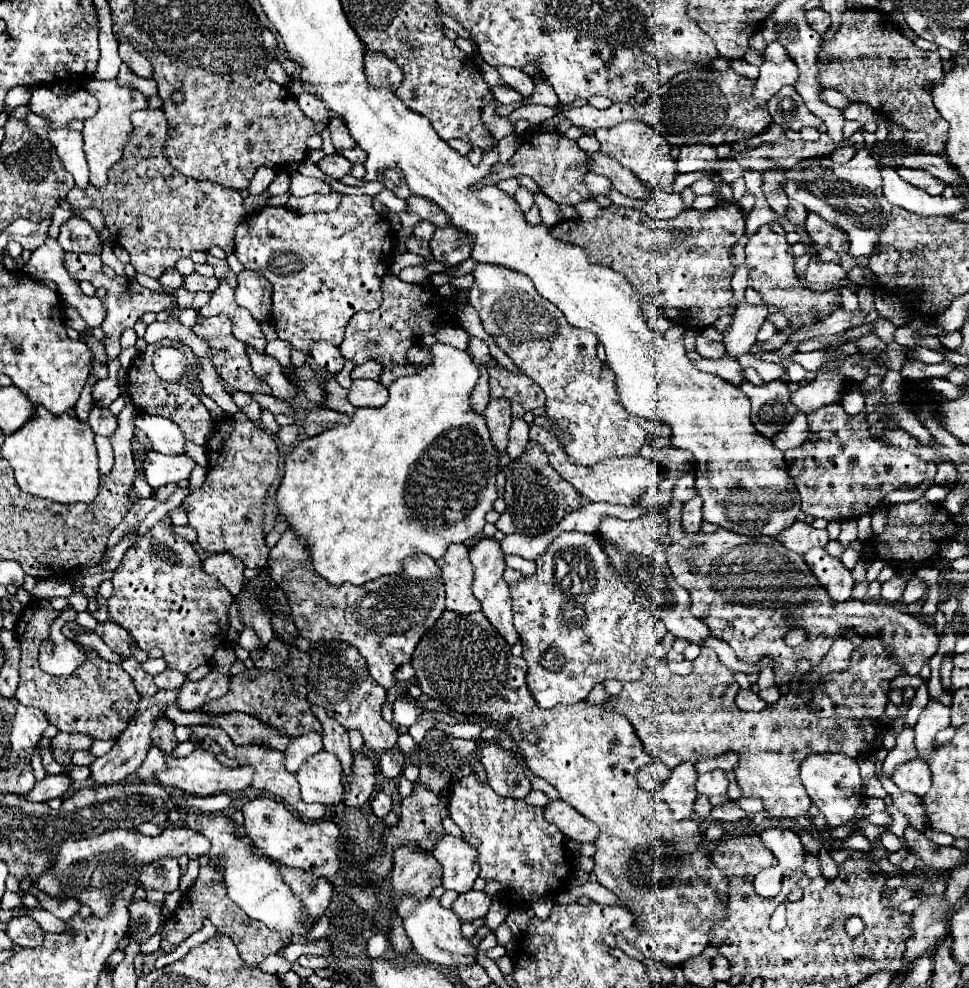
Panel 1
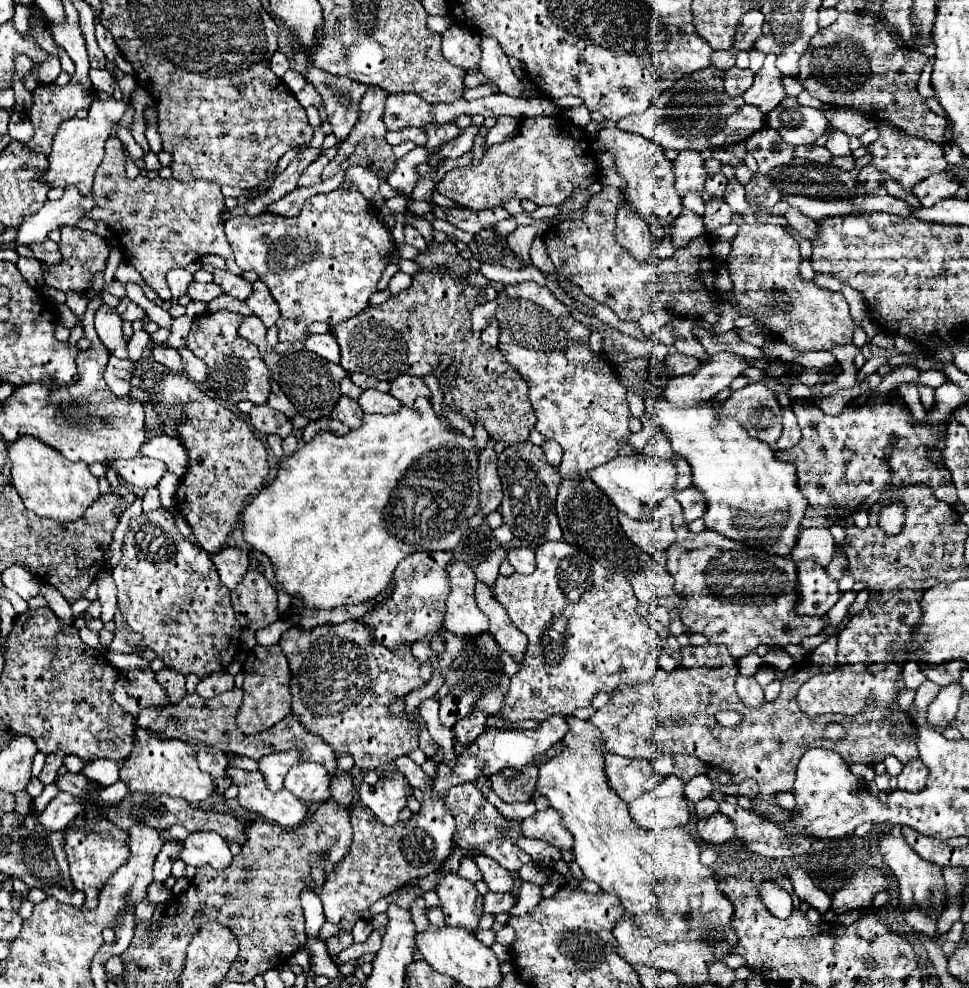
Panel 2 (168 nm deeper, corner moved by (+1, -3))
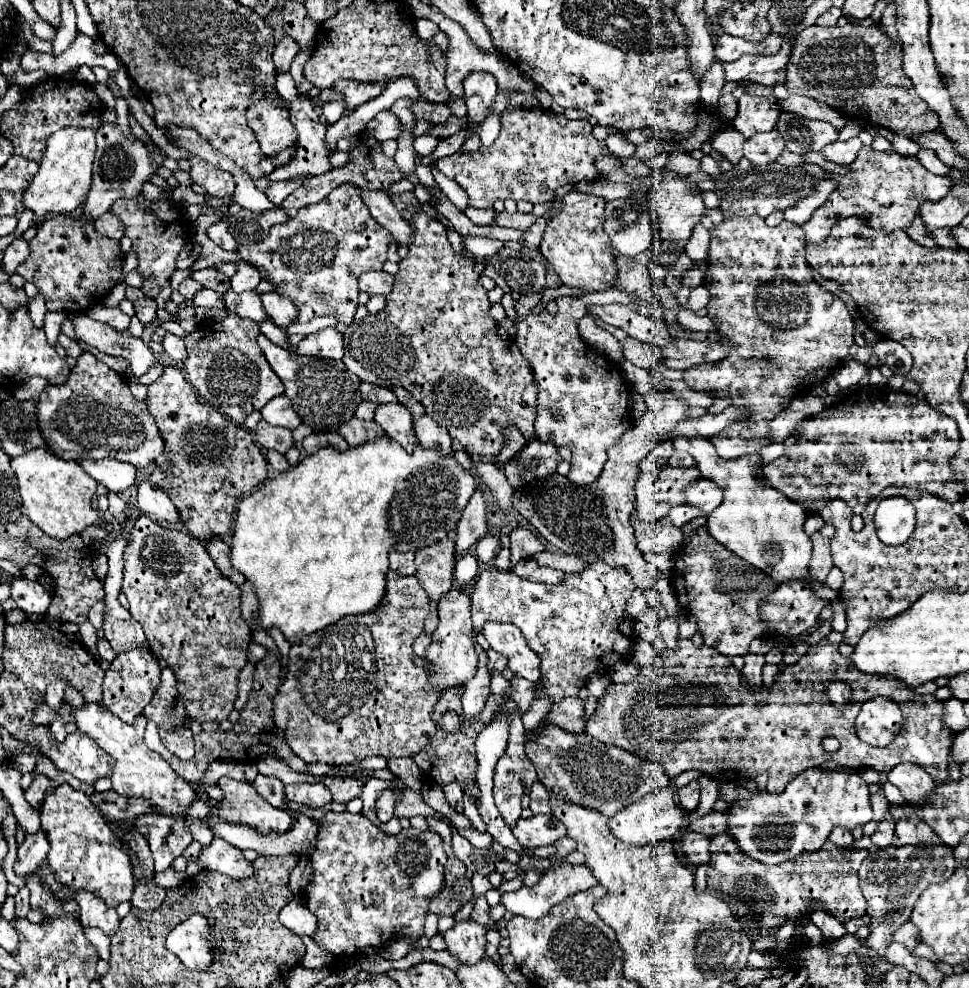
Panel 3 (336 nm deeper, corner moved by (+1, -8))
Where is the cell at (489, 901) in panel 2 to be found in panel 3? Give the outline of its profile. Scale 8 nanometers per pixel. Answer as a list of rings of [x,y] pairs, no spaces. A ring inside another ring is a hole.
[[[562,862],[560,866],[556,868],[550,868],[536,886],[530,886],[530,888],[520,888],[516,892],[508,892],[508,894],[502,894],[502,904],[508,908],[508,912],[512,914],[518,914],[518,916],[526,916],[526,918],[542,918],[548,914],[548,910],[552,906],[556,906],[558,902],[562,902],[564,898],[576,894],[576,892],[584,892],[592,886],[598,884],[598,880],[594,878],[594,874],[590,874],[592,870],[586,866],[586,864],[568,864],[568,862]]]

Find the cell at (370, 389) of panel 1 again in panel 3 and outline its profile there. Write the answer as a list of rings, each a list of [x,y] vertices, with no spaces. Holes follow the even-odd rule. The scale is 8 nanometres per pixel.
[[[386,404],[378,406],[374,420],[384,428],[384,432],[402,444],[406,452],[412,452],[414,446],[418,444],[410,412],[402,404]]]

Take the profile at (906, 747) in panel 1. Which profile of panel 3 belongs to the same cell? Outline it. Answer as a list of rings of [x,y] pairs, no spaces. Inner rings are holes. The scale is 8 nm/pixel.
[[[886,782],[884,786],[882,786],[882,792],[884,792],[884,796],[886,796],[886,800],[890,802],[890,804],[906,804],[906,798],[900,794],[900,790],[896,788],[896,786],[892,786],[890,782]]]

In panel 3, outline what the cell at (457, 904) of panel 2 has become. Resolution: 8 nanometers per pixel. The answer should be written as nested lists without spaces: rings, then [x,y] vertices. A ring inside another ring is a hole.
[[[460,922],[452,930],[444,932],[444,940],[448,944],[448,952],[460,960],[462,964],[478,964],[484,954],[486,930],[474,922]]]

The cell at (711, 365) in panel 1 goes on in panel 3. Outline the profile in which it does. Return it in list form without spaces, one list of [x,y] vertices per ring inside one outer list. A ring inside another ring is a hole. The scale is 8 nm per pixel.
[[[626,338],[620,342],[622,350],[624,350],[624,358],[644,370],[650,370],[658,364],[658,350],[650,344],[640,344],[636,338]]]

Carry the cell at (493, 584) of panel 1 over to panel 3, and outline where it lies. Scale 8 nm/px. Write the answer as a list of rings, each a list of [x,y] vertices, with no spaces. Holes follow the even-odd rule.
[[[488,622],[482,632],[486,634],[492,650],[508,656],[508,668],[514,674],[530,682],[540,680],[540,656],[528,646],[524,634],[514,624]]]

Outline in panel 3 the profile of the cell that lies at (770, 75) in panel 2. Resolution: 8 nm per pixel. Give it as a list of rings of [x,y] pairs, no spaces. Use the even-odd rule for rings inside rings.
[[[744,94],[738,100],[738,116],[732,126],[742,132],[744,138],[752,138],[758,132],[774,130],[780,112],[782,110],[778,110],[776,102],[766,102],[764,98]]]

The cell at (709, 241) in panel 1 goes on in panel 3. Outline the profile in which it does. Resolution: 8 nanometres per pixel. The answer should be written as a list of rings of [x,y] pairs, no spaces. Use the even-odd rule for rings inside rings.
[[[570,192],[562,198],[562,206],[556,212],[556,216],[548,220],[540,242],[540,250],[542,256],[554,266],[564,286],[578,286],[588,292],[614,288],[616,264],[614,256],[610,256],[610,244],[606,232],[602,230],[604,206],[606,206],[604,198]]]

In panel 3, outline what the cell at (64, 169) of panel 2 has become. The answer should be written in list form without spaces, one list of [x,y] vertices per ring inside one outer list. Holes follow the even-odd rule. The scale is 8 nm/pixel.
[[[62,128],[54,132],[48,138],[48,146],[44,152],[44,158],[40,162],[40,168],[30,182],[30,186],[24,190],[22,204],[26,210],[34,212],[32,226],[42,226],[42,220],[46,214],[64,214],[76,210],[80,202],[86,200],[86,194],[90,190],[92,182],[92,160],[94,160],[94,130],[82,130],[82,128]]]

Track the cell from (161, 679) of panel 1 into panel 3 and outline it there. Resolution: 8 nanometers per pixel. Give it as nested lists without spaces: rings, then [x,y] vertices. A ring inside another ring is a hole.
[[[162,670],[160,684],[150,704],[144,708],[144,716],[158,724],[160,740],[174,756],[180,760],[190,760],[194,756],[190,720],[186,718],[182,698],[178,698],[176,692],[176,678],[172,670]]]

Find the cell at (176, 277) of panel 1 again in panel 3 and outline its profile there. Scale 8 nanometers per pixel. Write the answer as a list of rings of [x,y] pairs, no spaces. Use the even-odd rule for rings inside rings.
[[[186,278],[182,284],[180,284],[180,288],[178,288],[178,292],[186,298],[186,300],[192,300],[194,298],[194,294],[200,290],[202,286],[196,282],[196,280],[192,280],[192,278]]]

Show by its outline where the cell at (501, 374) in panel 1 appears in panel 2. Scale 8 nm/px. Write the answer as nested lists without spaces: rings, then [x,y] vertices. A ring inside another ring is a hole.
[[[432,241],[428,245],[428,251],[422,253],[420,259],[416,259],[416,261],[422,267],[438,267],[438,273],[426,269],[422,273],[412,275],[414,281],[408,289],[390,297],[382,305],[370,305],[360,315],[356,315],[332,329],[332,335],[334,335],[336,343],[340,345],[340,355],[342,355],[340,365],[348,373],[356,371],[356,373],[366,373],[366,375],[372,375],[378,379],[392,381],[398,373],[400,375],[408,373],[408,375],[418,375],[418,377],[430,375],[432,369],[436,369],[440,365],[440,355],[448,353],[454,357],[454,365],[460,367],[460,375],[458,375],[458,379],[446,375],[450,387],[444,387],[444,405],[456,407],[470,421],[480,421],[496,441],[502,441],[506,445],[512,445],[514,441],[526,441],[530,429],[536,423],[534,409],[528,399],[528,383],[506,361],[506,357],[498,351],[498,347],[486,345],[480,339],[480,333],[470,331],[470,311],[476,305],[484,303],[484,299],[480,297],[480,287],[468,287],[468,285],[460,283],[460,279],[470,269],[468,261],[458,255],[458,247],[454,243],[440,245],[436,241]]]

